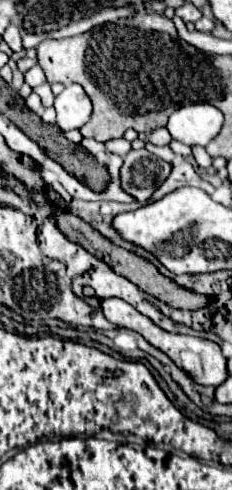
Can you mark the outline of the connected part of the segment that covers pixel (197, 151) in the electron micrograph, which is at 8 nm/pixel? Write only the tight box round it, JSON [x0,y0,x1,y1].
[192,146,212,167]

